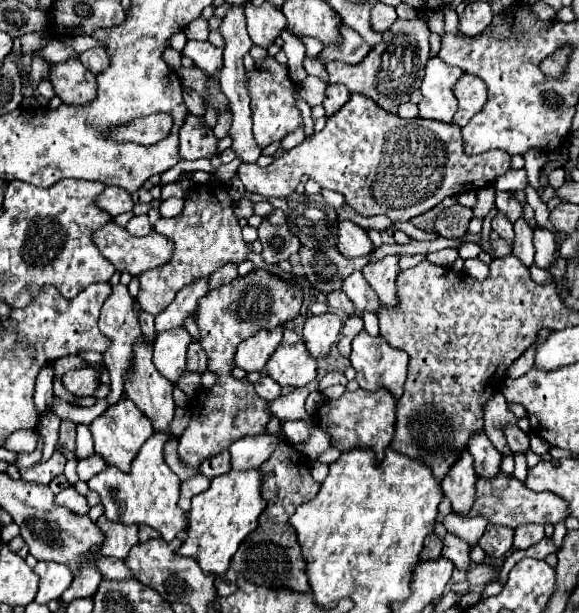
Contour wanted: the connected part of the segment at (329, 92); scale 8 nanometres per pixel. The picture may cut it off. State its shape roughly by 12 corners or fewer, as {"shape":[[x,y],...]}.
{"shape":[[328,85],[326,117],[338,113],[350,99],[344,85]]}

